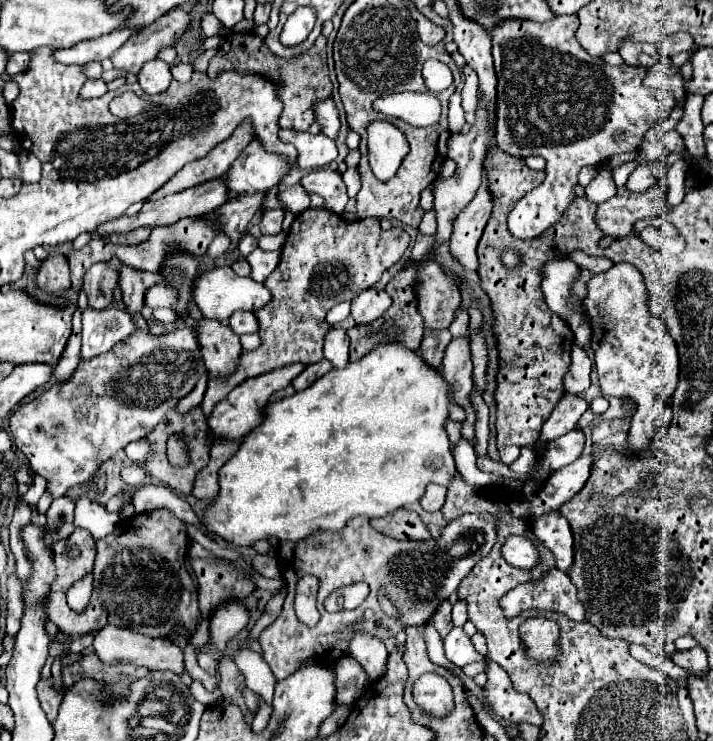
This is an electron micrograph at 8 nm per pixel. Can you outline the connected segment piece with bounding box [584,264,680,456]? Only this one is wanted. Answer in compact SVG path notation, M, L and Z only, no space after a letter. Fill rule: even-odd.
M616 264L608 272L596 274L588 282L588 294L584 300L592 326L590 346L596 352L596 372L600 380L600 392L604 397L622 397L624 392L634 398L638 412L628 432L628 448L624 454L642 456L652 442L654 420L670 402L678 386L680 362L678 348L670 338L666 324L654 318L646 308L646 288L640 272L628 264Z

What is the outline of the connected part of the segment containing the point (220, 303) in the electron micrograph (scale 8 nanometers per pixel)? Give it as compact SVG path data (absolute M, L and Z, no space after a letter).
M222 266L222 268L214 268L210 272L204 272L204 274L196 276L196 280L192 284L192 298L198 304L198 308L202 310L204 318L214 318L214 320L224 322L236 310L250 310L250 312L254 312L256 308L262 308L264 304L268 304L270 294L268 294L268 288L264 284L258 284L252 278L236 276L232 272L232 268Z

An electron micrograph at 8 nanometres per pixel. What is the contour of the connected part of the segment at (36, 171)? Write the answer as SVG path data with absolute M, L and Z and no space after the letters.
M32 152L20 154L20 166L22 166L23 183L36 183L40 181L42 177L42 162Z

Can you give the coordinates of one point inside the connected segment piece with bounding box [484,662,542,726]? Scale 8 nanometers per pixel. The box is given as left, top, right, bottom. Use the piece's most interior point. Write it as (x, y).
(504, 701)

